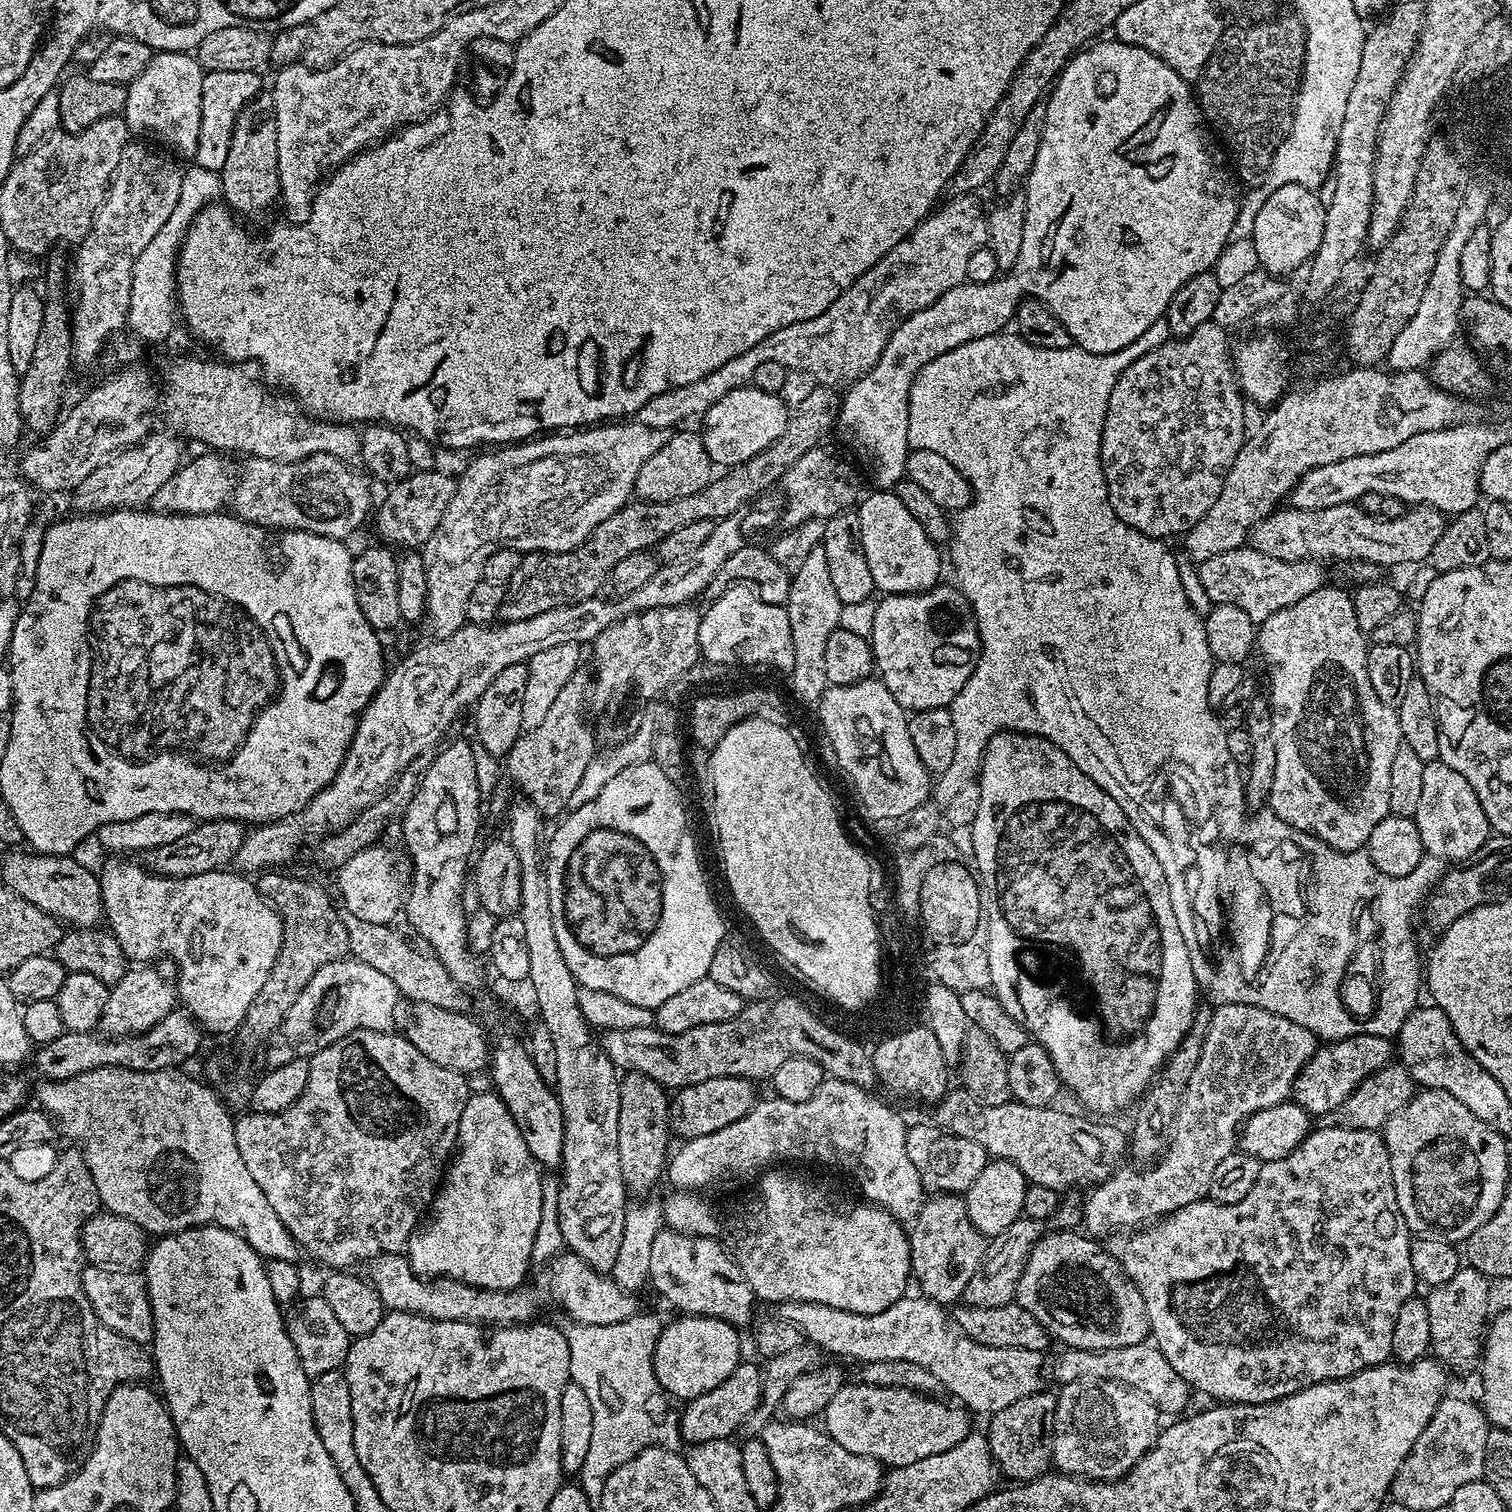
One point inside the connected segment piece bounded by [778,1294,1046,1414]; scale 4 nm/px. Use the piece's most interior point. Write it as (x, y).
(916, 1329)

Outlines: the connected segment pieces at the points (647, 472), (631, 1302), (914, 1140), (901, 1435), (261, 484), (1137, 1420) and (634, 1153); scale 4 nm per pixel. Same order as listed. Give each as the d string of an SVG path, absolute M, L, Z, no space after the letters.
M676 430L669 435L667 442L658 450L658 454L650 457L638 470L638 478L634 489L641 501L650 504L674 502L678 498L686 498L690 494L698 494L714 478L714 465L706 454L703 435Z
M567 1250L560 1253L555 1260L547 1265L548 1277L544 1284L552 1295L552 1300L560 1304L560 1308L569 1317L569 1321L578 1324L593 1324L594 1326L610 1326L614 1322L628 1320L637 1315L637 1297L630 1292L623 1292L612 1281L611 1275L595 1272L582 1258Z
M932 1122L908 1128L906 1154L910 1154L910 1162L914 1162L914 1170L918 1170L918 1178L928 1194L967 1193L968 1188L974 1186L974 1178L978 1178L978 1174L982 1174L984 1167L990 1163L988 1152L982 1150L978 1142L946 1134Z
M863 1382L845 1383L843 1388L830 1398L830 1406L822 1414L823 1431L827 1432L838 1446L846 1446L850 1454L862 1454L871 1460L879 1460L881 1465L901 1468L910 1466L910 1462L918 1462L922 1458L930 1458L930 1454L942 1454L950 1450L950 1446L958 1446L969 1434L969 1413L955 1403L943 1404L931 1395L923 1392L911 1392L909 1388L879 1388Z
M314 454L310 458L302 458L298 462L285 464L254 456L243 462L244 469L238 472L238 479L235 481L230 497L231 511L240 520L273 530L309 532L326 538L347 541L348 535L358 531L363 526L364 519L367 516L369 519L373 511L374 500L372 504L372 492L368 489L369 481L359 471L356 473L352 466L336 456Z
M1103 1380L1093 1384L1066 1384L1059 1391L1052 1463L1061 1473L1097 1482L1123 1480L1160 1437L1161 1413L1144 1395L1124 1384Z
M637 1072L623 1073L618 1110L618 1162L622 1166L624 1189L633 1197L644 1198L666 1172L670 1159L670 1096L664 1085Z

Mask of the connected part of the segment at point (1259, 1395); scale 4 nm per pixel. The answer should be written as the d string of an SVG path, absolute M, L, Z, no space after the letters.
M1317 1127L1309 1132L1307 1138L1293 1152L1286 1154L1286 1158L1263 1161L1258 1170L1258 1182L1254 1182L1253 1188L1250 1189L1250 1194L1246 1194L1246 1198L1242 1198L1242 1202L1216 1204L1211 1198L1205 1198L1194 1202L1190 1206L1180 1208L1178 1211L1170 1213L1169 1216L1157 1219L1155 1223L1145 1227L1143 1230L1132 1230L1127 1234L1113 1234L1107 1237L1106 1247L1108 1253L1124 1267L1124 1273L1134 1282L1134 1286L1138 1286L1138 1294L1142 1294L1142 1302L1146 1302L1148 1327L1151 1339L1156 1347L1160 1349L1161 1354L1166 1358L1166 1362L1170 1362L1170 1366L1174 1366L1176 1373L1188 1383L1189 1389L1196 1391L1197 1388L1198 1391L1205 1392L1208 1396L1213 1396L1213 1401L1227 1402L1229 1404L1268 1404L1272 1400L1280 1400L1283 1396L1300 1392L1302 1389L1309 1388L1315 1384L1330 1382L1331 1380L1345 1380L1362 1370L1385 1363L1392 1356L1394 1322L1398 1322L1398 1310L1402 1310L1402 1302L1409 1300L1417 1291L1418 1281L1414 1274L1414 1266L1410 1266L1410 1246L1412 1245L1413 1237L1410 1235L1406 1218L1396 1201L1394 1178L1390 1170L1390 1154L1386 1150L1383 1135L1379 1131L1371 1132L1370 1130L1362 1130L1361 1128L1323 1127Z

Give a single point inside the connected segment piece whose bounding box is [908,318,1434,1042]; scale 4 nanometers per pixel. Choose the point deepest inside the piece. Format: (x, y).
(1087, 639)

